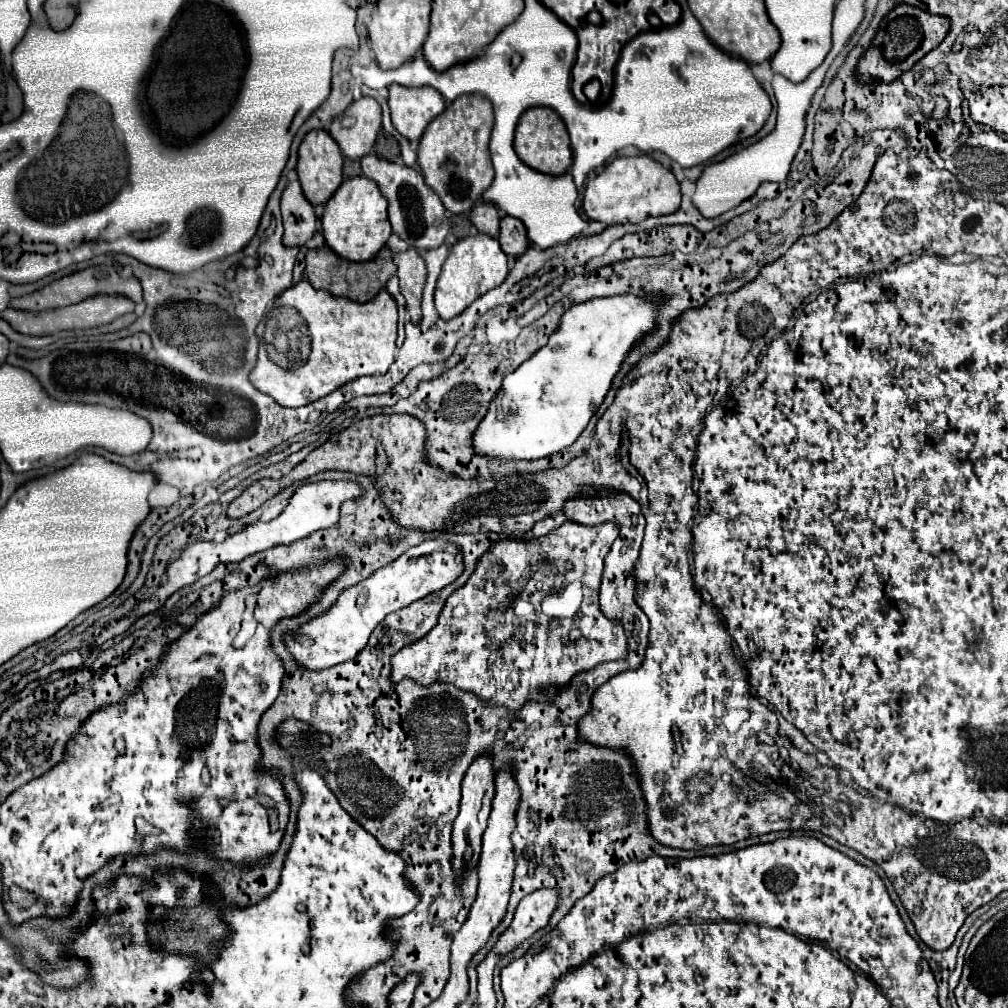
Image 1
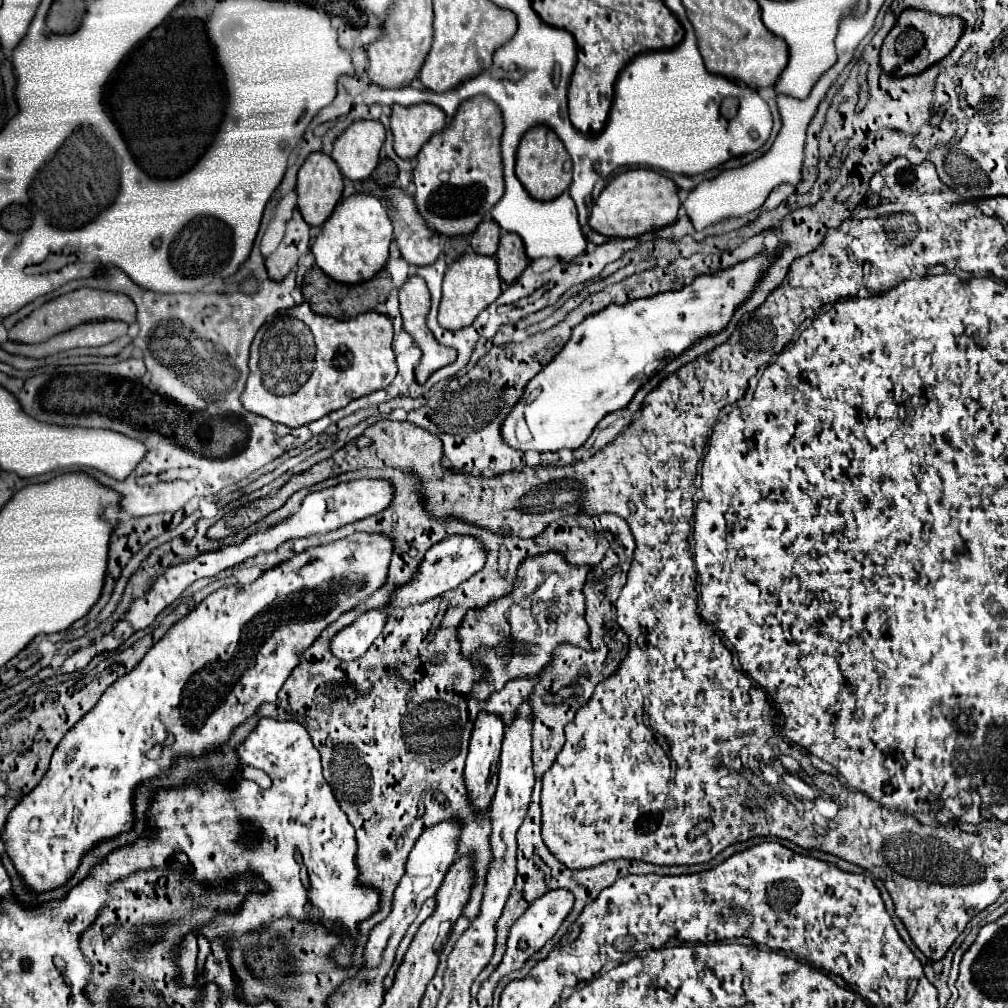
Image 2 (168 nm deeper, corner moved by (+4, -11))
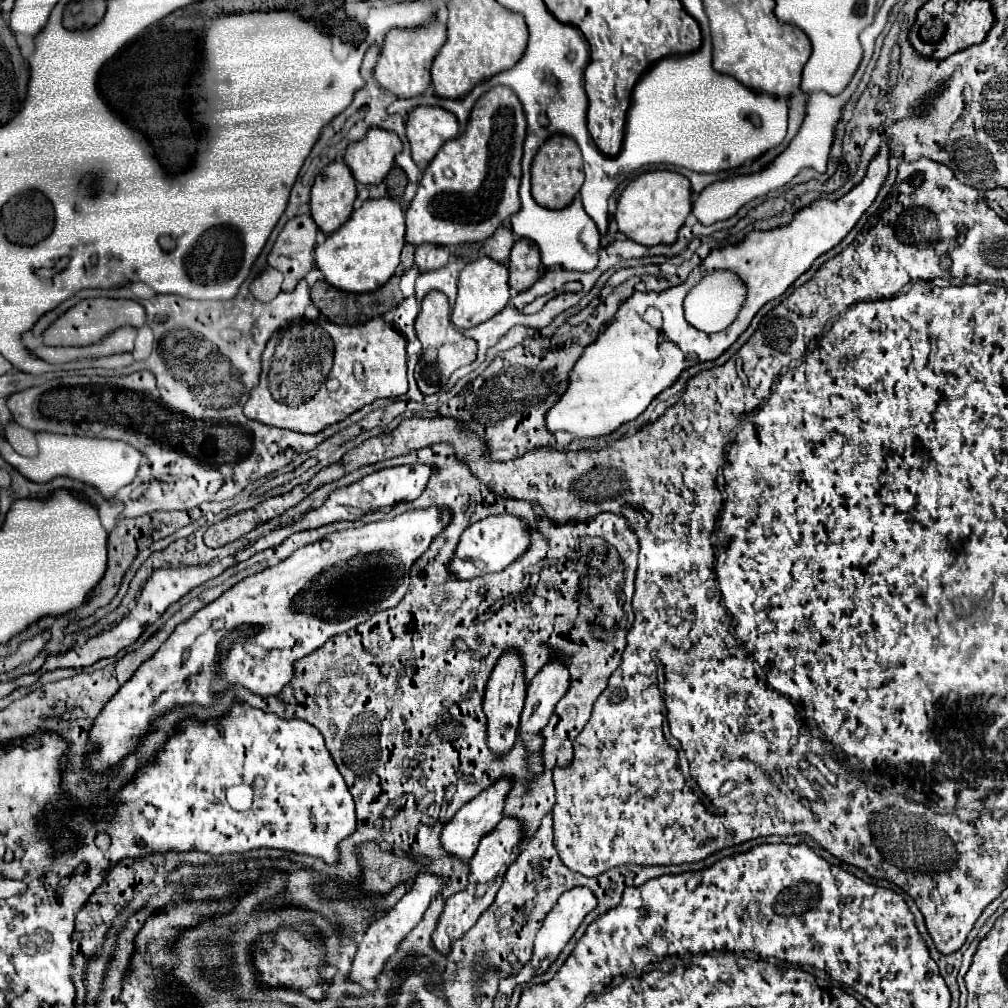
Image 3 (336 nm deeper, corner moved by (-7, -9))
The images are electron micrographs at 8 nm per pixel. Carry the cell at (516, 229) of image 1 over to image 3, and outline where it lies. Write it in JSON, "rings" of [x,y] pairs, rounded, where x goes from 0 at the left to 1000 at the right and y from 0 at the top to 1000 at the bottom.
{"rings":[[[516,236],[510,240],[506,250],[506,284],[514,290],[524,288],[538,272],[538,260],[534,242],[524,236]]]}

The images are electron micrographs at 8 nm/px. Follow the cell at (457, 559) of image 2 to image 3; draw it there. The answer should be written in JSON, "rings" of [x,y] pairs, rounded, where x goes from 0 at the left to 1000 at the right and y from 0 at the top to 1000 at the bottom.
{"rings":[[[484,512],[476,518],[470,518],[466,524],[462,524],[456,532],[454,544],[444,560],[446,571],[454,575],[466,575],[472,571],[480,571],[486,567],[500,565],[506,558],[510,558],[520,546],[524,544],[524,524],[522,518],[512,512]]]}

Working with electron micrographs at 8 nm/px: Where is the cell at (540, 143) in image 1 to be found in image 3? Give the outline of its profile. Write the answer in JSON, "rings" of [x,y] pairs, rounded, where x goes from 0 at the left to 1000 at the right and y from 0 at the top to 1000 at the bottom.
{"rings":[[[560,133],[546,135],[534,149],[528,161],[528,194],[530,198],[540,206],[560,206],[563,204],[575,185],[579,183],[579,171],[577,171],[577,153],[573,143]]]}

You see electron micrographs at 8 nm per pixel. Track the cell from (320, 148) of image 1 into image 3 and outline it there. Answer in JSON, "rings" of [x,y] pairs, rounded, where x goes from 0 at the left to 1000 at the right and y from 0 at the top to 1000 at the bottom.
{"rings":[[[341,161],[325,163],[312,179],[308,210],[321,232],[335,228],[349,212],[353,198],[353,179]]]}

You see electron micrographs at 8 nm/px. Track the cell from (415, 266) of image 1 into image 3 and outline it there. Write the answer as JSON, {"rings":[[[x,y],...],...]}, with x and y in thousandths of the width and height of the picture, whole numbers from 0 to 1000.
{"rings":[[[427,290],[427,294],[419,296],[417,312],[413,315],[413,333],[419,339],[419,351],[413,361],[413,379],[419,391],[433,391],[444,379],[446,371],[462,361],[468,361],[472,355],[472,339],[460,335],[456,327],[446,325],[446,304],[444,296],[438,290]]]}

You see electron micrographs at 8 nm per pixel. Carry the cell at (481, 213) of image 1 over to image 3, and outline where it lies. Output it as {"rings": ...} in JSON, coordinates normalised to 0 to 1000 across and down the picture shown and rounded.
{"rings":[[[498,222],[492,226],[492,230],[490,230],[490,234],[486,234],[486,238],[480,238],[480,250],[482,250],[482,254],[486,254],[492,260],[504,260],[508,242],[510,242],[510,232],[502,222]]]}

